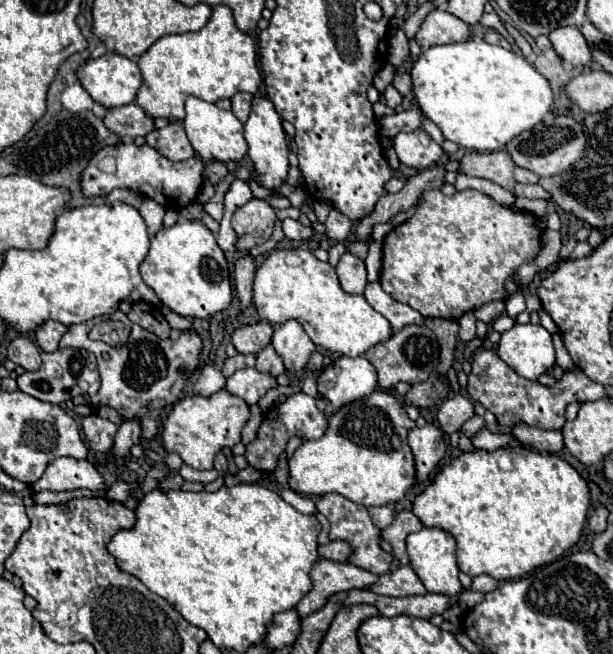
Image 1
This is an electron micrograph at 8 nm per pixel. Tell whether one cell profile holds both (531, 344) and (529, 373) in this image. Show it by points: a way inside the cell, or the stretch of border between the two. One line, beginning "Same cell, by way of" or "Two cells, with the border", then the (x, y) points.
Same cell, by way of (527, 359)

